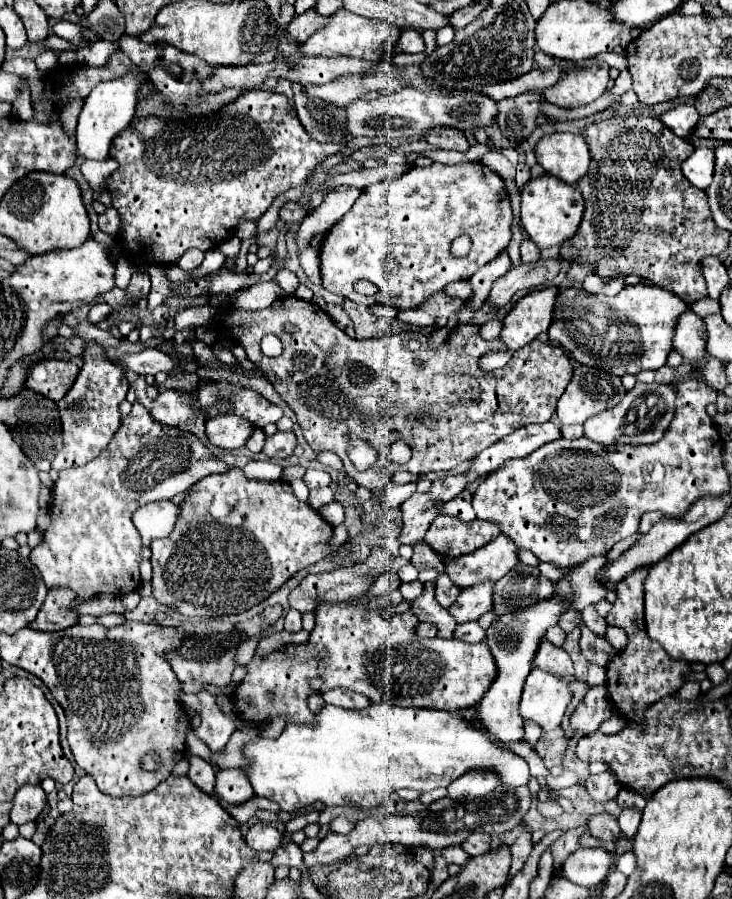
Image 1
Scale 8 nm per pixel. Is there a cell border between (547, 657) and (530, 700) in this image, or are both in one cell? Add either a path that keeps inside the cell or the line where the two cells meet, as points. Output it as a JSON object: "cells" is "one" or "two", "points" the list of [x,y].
{"cells":"two","points":[[534,668],[539,668],[543,671],[551,673],[551,675],[558,675],[564,678]]}

